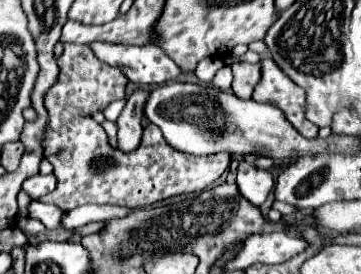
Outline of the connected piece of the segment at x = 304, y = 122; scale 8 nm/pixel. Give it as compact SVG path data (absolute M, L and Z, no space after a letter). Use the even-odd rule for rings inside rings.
M263 59L261 67L263 67L261 81L255 87L253 99L273 101L279 107L285 107L289 121L295 125L299 133L303 133L307 139L317 137L319 127L305 117L305 89L299 89L299 85L293 85L293 81L285 77L285 73L279 69L279 65L273 59Z

